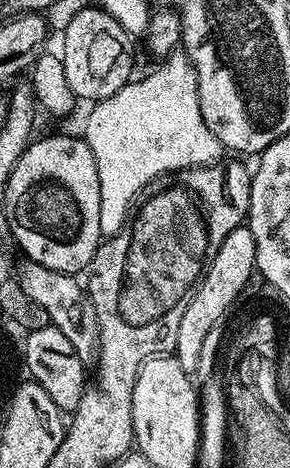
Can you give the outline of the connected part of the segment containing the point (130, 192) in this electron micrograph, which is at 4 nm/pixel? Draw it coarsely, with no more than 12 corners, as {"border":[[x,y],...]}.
{"border":[[176,48],[98,100],[85,138],[103,237],[160,175],[225,148]]}

